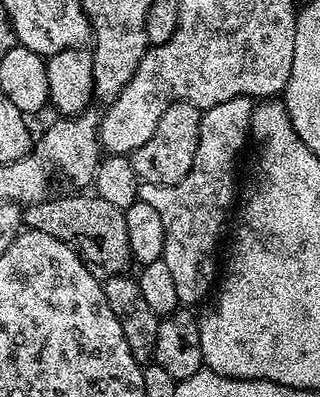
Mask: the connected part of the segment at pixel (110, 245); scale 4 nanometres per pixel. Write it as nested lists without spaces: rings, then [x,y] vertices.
[[[72,195],[76,197],[49,196],[46,201],[36,201],[24,209],[24,224],[28,229],[37,229],[46,235],[54,235],[62,243],[72,246],[82,259],[86,271],[90,275],[101,279],[119,277],[129,272],[128,265],[133,264],[132,252],[130,251],[130,234],[126,231],[126,219],[124,210],[114,207],[114,203],[106,203],[106,199],[95,195]]]

